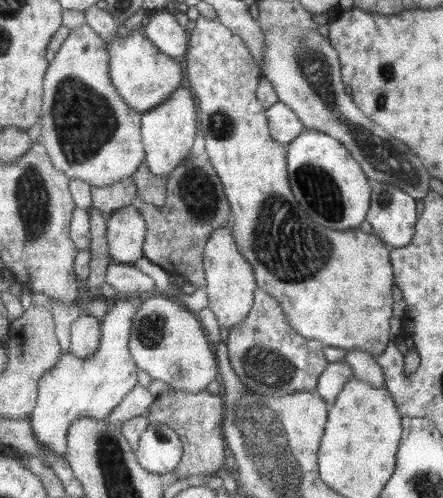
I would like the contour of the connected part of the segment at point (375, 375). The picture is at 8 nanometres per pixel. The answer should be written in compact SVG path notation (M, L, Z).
M354 349L346 351L343 362L349 364L357 380L365 382L365 384L373 388L384 387L385 375L375 360L375 356L369 352Z

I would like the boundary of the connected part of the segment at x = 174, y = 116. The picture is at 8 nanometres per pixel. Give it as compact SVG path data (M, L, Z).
M184 79L180 90L168 101L143 115L143 139L147 146L147 164L158 175L170 176L189 157L196 136L196 104L192 98L190 80Z

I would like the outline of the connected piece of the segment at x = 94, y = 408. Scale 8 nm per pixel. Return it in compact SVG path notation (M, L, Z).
M126 298L118 299L115 301L111 301L111 306L109 309L109 312L105 316L105 321L102 325L102 343L100 343L100 349L98 349L98 352L94 353L94 355L89 356L88 359L81 359L80 357L77 357L72 352L64 352L64 356L62 356L61 362L54 368L52 371L50 371L48 374L46 374L39 383L39 402L38 407L36 408L36 411L31 416L30 420L32 421L32 425L35 427L35 432L37 435L37 438L45 445L48 446L49 449L52 449L52 451L56 451L58 453L62 453L64 457L68 454L69 449L69 441L68 441L68 434L71 430L72 424L74 424L74 421L84 418L84 417L92 417L95 419L104 420L107 419L109 416L112 416L112 412L124 402L124 398L138 386L138 368L139 363L136 363L135 356L132 354L131 349L131 340L132 340L132 330L134 330L134 318L138 316L138 312L140 312L140 306L144 304L144 301L140 302L140 304L136 304L136 302L132 302L132 300L126 300Z

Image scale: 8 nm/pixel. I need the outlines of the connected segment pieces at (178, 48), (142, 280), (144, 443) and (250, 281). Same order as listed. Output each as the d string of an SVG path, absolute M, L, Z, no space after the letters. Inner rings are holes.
M170 12L151 13L152 22L148 26L148 37L160 47L166 54L180 60L181 56L187 56L190 48L191 33L178 22L178 18Z
M112 262L107 283L119 292L156 292L157 282L150 274L142 272L135 264Z
M148 422L137 452L145 469L170 479L182 463L184 454L183 436L170 424Z
M220 228L212 233L211 240L207 241L206 248L203 250L203 264L208 280L205 286L208 292L207 307L214 312L219 326L230 332L234 326L238 326L248 317L257 289L255 272L251 263L239 250L232 228Z

